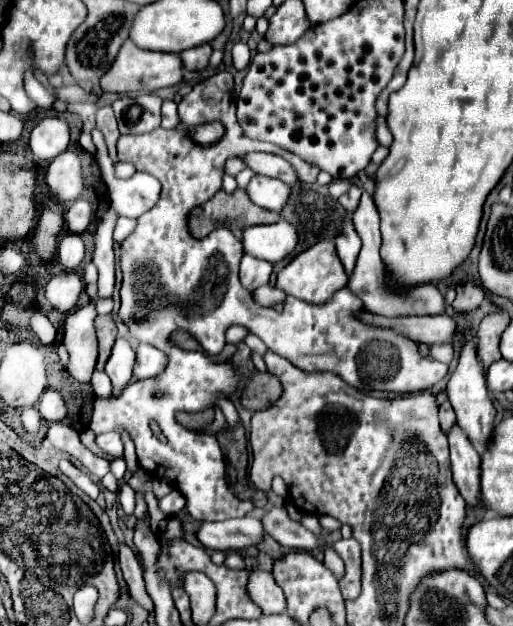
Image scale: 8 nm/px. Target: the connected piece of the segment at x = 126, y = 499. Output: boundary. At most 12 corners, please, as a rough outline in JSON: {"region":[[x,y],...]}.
{"region":[[127,483],[120,485],[118,501],[127,515],[133,515],[135,492]]}

